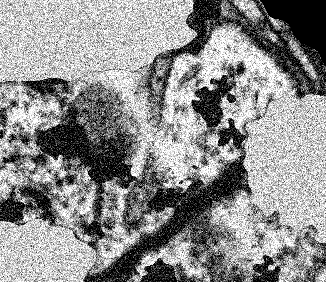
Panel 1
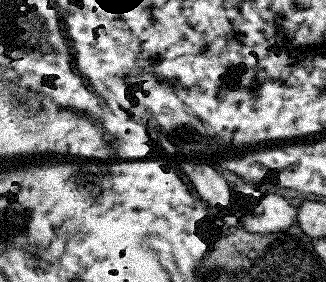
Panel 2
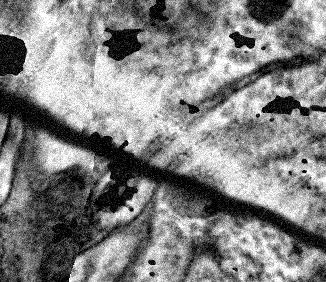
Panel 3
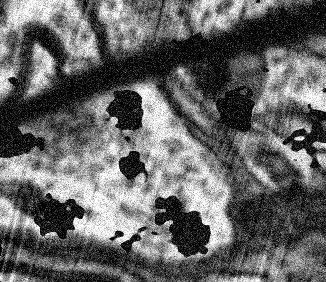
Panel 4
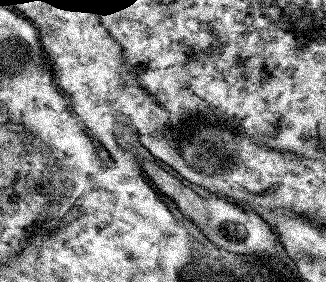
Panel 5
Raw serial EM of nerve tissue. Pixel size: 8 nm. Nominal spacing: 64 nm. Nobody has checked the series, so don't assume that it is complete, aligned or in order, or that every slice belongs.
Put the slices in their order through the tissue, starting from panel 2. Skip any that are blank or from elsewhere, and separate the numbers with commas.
2, 5, 1, 3, 4

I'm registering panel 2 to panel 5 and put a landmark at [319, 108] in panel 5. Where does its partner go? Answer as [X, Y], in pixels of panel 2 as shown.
[308, 118]

